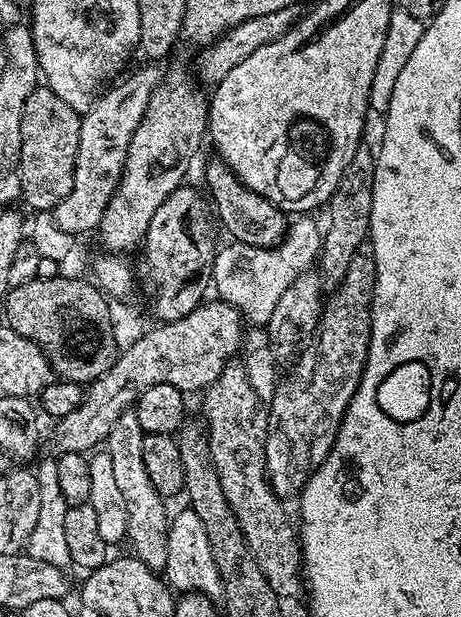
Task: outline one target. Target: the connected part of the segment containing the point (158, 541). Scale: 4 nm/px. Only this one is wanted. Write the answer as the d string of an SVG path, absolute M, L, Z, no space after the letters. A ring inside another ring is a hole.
M133 408L126 409L116 423L112 423L112 431L108 431L104 442L104 451L112 459L113 475L117 480L117 488L124 495L127 507L127 531L125 540L130 543L133 556L143 561L154 572L163 572L167 565L170 513L166 511L165 498L152 486L148 479L148 471L144 467L143 444L146 432L140 427L140 419L136 419Z

